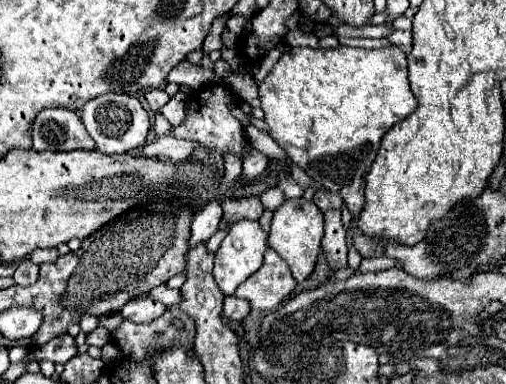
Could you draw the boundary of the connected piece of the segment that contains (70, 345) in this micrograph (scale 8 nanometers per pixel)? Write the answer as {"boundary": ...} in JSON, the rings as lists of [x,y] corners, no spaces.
{"boundary":[[[62,333],[60,337],[54,337],[54,341],[48,341],[40,347],[32,347],[28,353],[34,361],[50,359],[52,363],[66,363],[76,355],[76,341],[72,335]]]}

